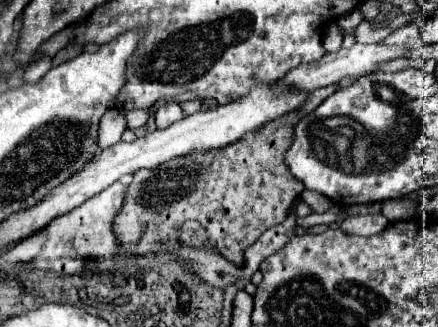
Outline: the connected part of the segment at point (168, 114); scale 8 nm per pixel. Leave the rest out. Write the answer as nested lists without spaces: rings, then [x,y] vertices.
[[[164,103],[158,107],[156,111],[156,127],[158,129],[164,129],[164,127],[170,127],[172,123],[184,119],[184,111],[180,109],[178,103]]]

